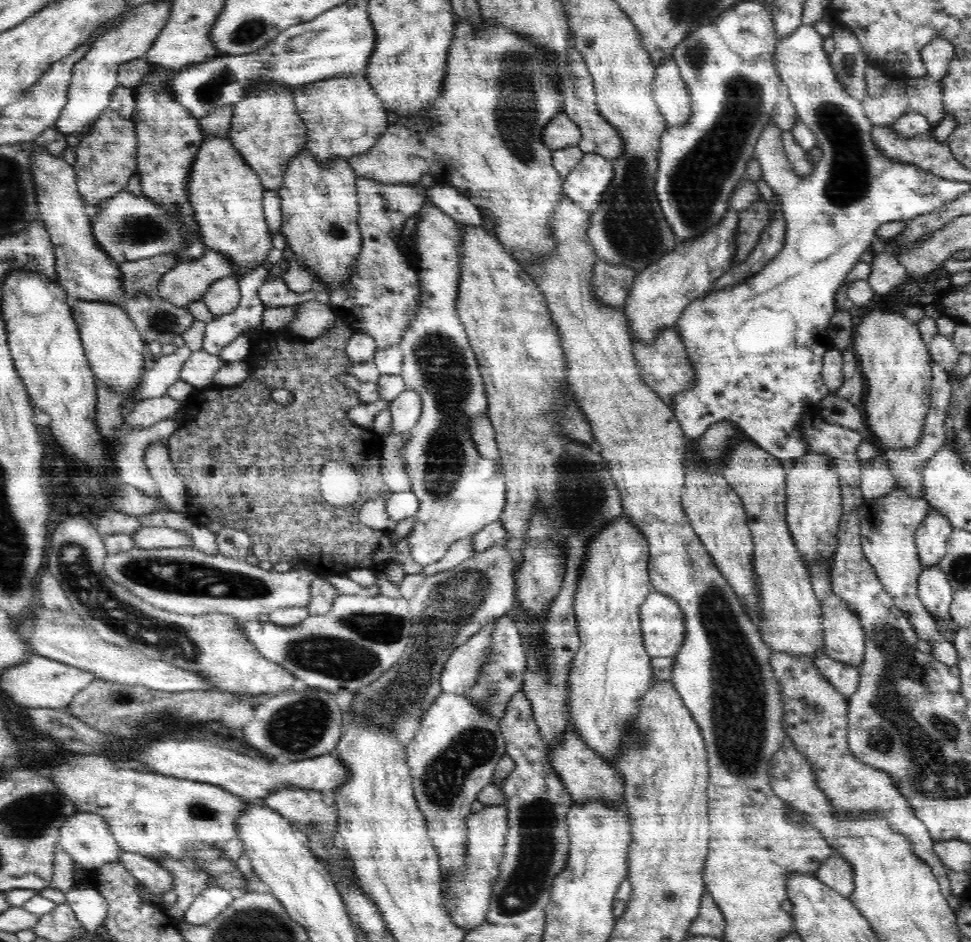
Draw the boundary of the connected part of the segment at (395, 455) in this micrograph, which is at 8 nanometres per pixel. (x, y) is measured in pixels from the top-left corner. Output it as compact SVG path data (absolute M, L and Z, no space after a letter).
M409 431L399 435L384 436L381 478L391 493L410 491L410 478L406 473L406 463L404 463L404 457L400 455L400 450L408 442L408 438L410 438Z

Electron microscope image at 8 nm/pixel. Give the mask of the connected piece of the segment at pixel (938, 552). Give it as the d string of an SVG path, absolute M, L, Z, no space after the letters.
M930 508L920 528L915 532L915 543L923 568L939 566L947 552L947 542L953 526L937 510Z

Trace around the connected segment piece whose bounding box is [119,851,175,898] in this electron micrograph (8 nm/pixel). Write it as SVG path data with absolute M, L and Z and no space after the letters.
M122 851L119 861L139 880L139 884L148 887L150 893L158 893L163 898L164 893L173 889L173 874L156 864L152 858Z

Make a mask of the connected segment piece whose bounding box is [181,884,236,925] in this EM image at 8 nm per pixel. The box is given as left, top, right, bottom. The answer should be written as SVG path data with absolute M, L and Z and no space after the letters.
M212 884L191 902L181 920L190 925L206 924L228 908L235 897L235 892Z

